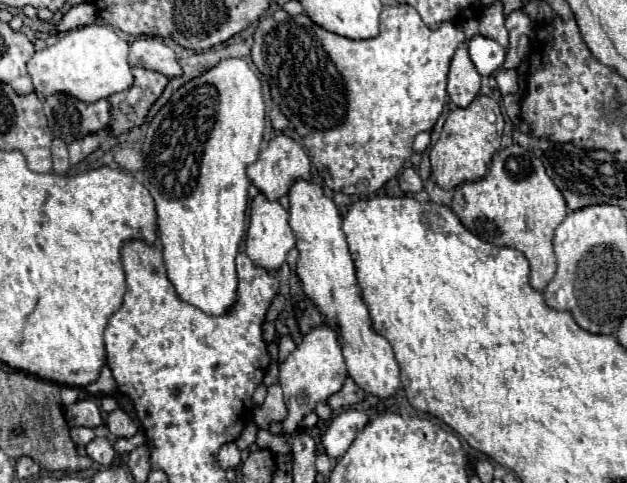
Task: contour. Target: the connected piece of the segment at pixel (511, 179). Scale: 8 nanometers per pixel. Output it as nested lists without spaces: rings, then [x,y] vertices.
[[[512,144],[510,148],[500,150],[492,158],[488,174],[484,178],[476,180],[476,182],[466,182],[456,188],[454,198],[452,198],[452,210],[460,218],[460,222],[480,240],[494,242],[496,246],[510,246],[510,248],[524,252],[524,256],[530,262],[530,270],[532,270],[530,282],[536,290],[542,292],[548,286],[548,282],[554,278],[556,258],[554,258],[554,250],[552,250],[552,238],[554,238],[556,226],[566,218],[568,206],[566,206],[562,192],[556,188],[552,178],[546,174],[540,158],[534,156],[530,150],[524,150],[518,144]]]

